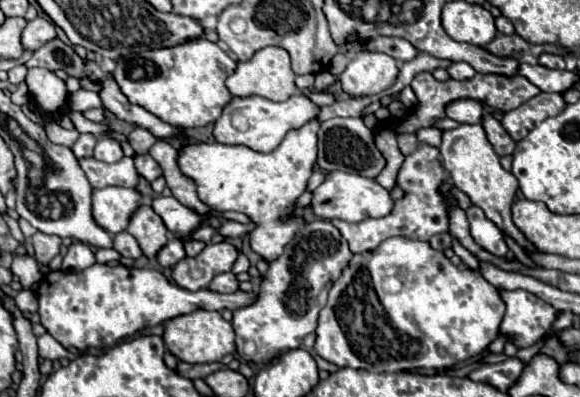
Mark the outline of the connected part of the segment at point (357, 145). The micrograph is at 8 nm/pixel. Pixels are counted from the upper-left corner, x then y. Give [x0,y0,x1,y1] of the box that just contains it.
[316,118,384,178]

